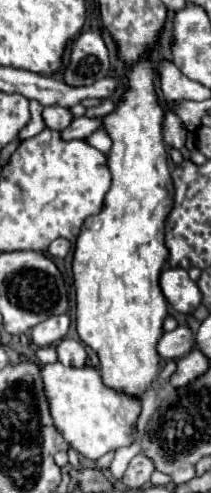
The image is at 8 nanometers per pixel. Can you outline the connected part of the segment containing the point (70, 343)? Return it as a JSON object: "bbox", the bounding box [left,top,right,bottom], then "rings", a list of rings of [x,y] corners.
{"bbox":[57,338,87,368],"rings":[[[63,338],[57,344],[57,358],[65,366],[77,366],[77,368],[81,368],[87,362],[87,352],[85,352],[85,346],[81,342],[71,340],[71,338]]]}

